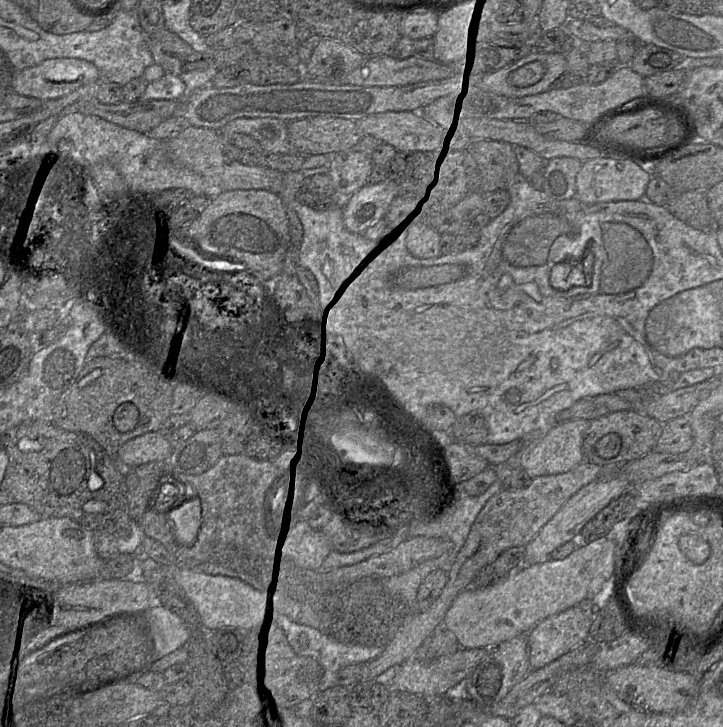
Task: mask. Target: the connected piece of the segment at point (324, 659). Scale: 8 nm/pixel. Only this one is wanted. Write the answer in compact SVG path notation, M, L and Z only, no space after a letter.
M284 622L284 629L293 640L293 648L298 654L312 657L322 666L324 674L320 682L320 691L326 691L338 685L338 673L342 669L354 665L364 665L378 658L384 650L383 647L345 644L318 629L296 622Z

